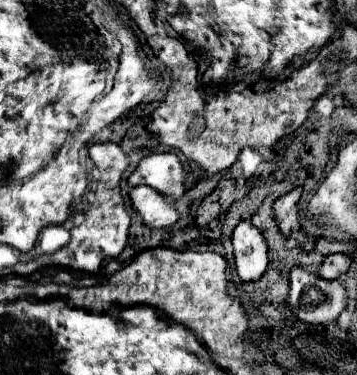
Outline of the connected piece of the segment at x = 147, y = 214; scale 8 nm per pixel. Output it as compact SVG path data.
M135 186L129 192L133 208L141 214L143 224L151 228L165 228L179 220L173 204L165 200L157 190L151 190L149 186Z

